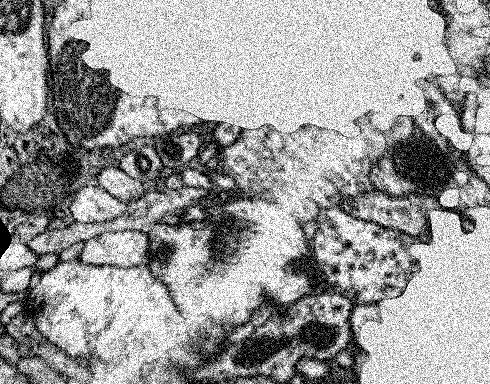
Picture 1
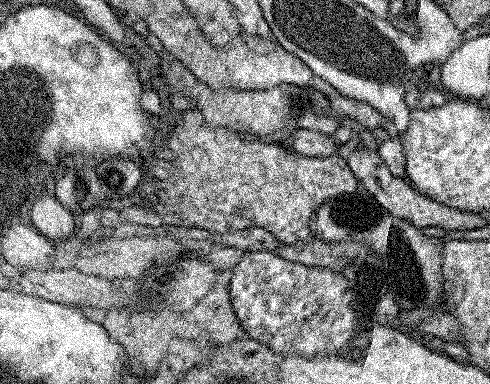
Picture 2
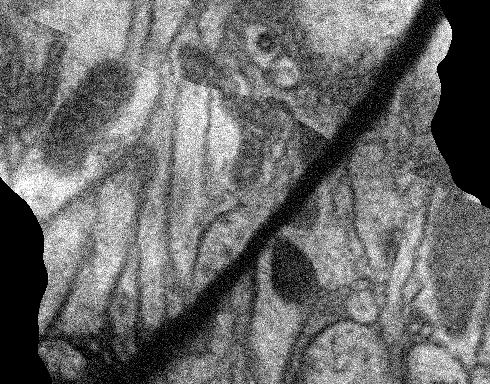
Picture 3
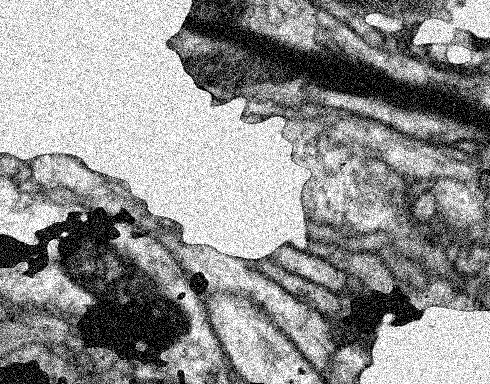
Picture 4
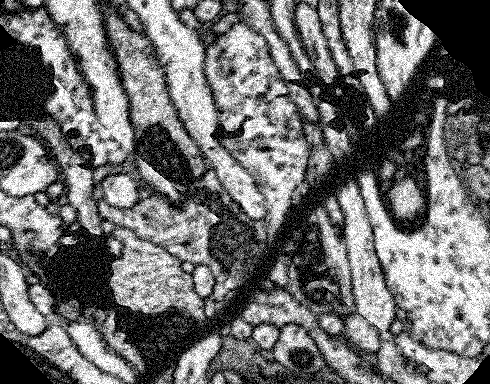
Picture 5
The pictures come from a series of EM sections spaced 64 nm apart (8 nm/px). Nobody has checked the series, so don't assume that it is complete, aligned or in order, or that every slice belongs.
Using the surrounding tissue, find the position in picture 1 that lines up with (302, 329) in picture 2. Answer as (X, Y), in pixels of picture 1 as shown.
(387, 286)

